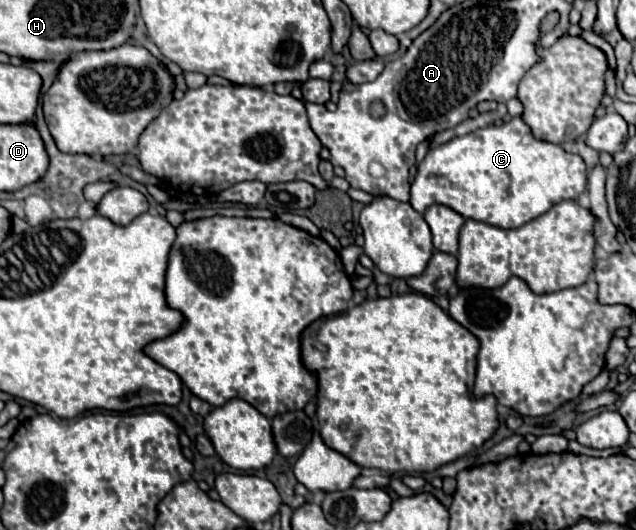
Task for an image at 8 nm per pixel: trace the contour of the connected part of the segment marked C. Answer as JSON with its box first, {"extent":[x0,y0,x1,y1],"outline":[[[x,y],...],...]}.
{"extent":[410,117,588,229],"outline":[[[514,117],[508,123],[488,125],[432,147],[418,163],[410,205],[418,213],[430,205],[446,205],[466,219],[514,229],[546,213],[562,199],[578,199],[586,189],[586,177],[588,171],[580,155],[534,139],[522,117]]]}

